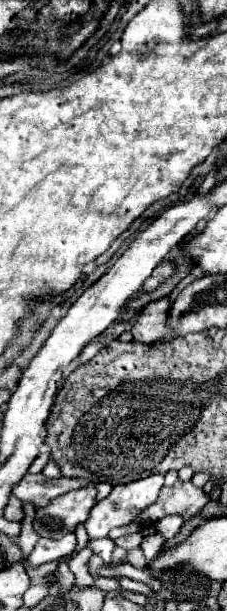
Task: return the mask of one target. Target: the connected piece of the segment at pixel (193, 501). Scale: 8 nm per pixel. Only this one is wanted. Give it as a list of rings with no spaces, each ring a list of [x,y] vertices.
[[[177,481],[173,487],[161,489],[157,503],[153,503],[153,507],[147,507],[145,511],[141,511],[137,523],[149,525],[149,523],[157,523],[159,519],[169,517],[169,515],[179,515],[183,519],[191,519],[203,509],[203,505],[207,501],[209,501],[209,495],[205,495],[203,489],[195,487],[193,483]]]

